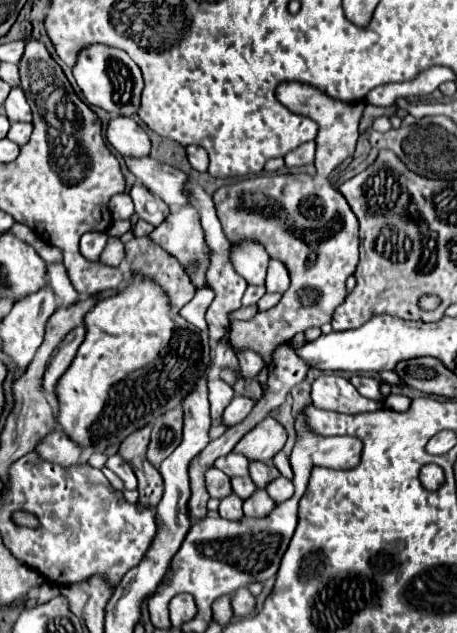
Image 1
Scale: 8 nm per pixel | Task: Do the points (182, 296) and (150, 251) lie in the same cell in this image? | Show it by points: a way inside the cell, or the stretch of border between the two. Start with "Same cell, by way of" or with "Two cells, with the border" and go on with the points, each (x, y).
Same cell, by way of (174, 296), (173, 276)

